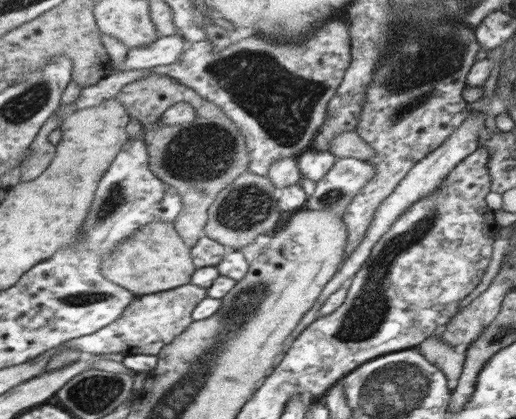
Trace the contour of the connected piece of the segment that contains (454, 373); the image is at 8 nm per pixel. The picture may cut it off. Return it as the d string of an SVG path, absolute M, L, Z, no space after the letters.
M436 330L432 336L428 336L420 346L418 350L426 356L428 362L436 364L446 380L458 380L460 378L460 372L464 368L464 350L460 348L452 348L452 344L444 342L444 338L438 334L442 330Z

